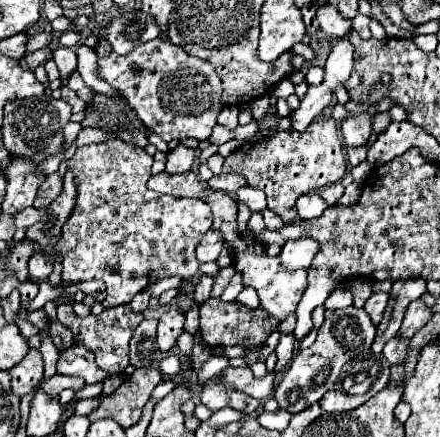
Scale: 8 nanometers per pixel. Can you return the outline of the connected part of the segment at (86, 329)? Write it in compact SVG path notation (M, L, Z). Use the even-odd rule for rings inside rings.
M58 302L58 322L64 324L66 328L74 330L76 332L76 338L78 338L78 344L86 346L88 350L94 352L96 356L96 364L106 370L110 376L114 374L122 374L124 368L130 364L128 362L128 342L136 330L136 326L144 320L142 312L134 312L130 308L130 304L126 306L118 306L118 308L108 308L104 310L100 316L86 316L86 318L80 318L74 314L72 310L72 302Z

